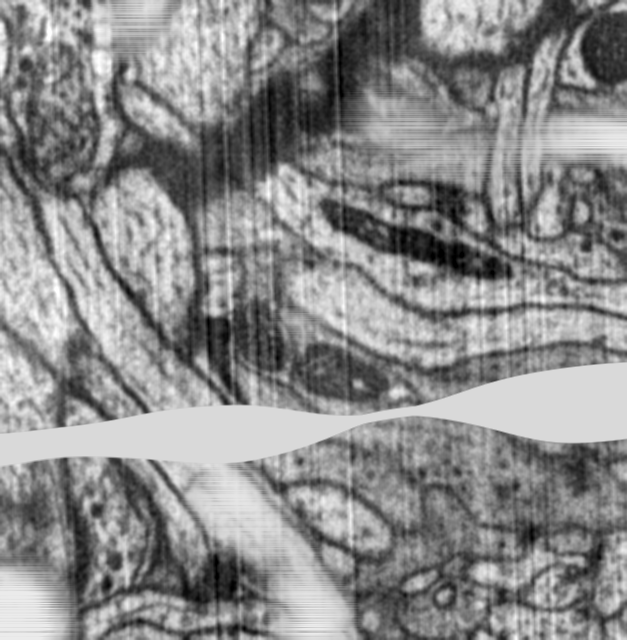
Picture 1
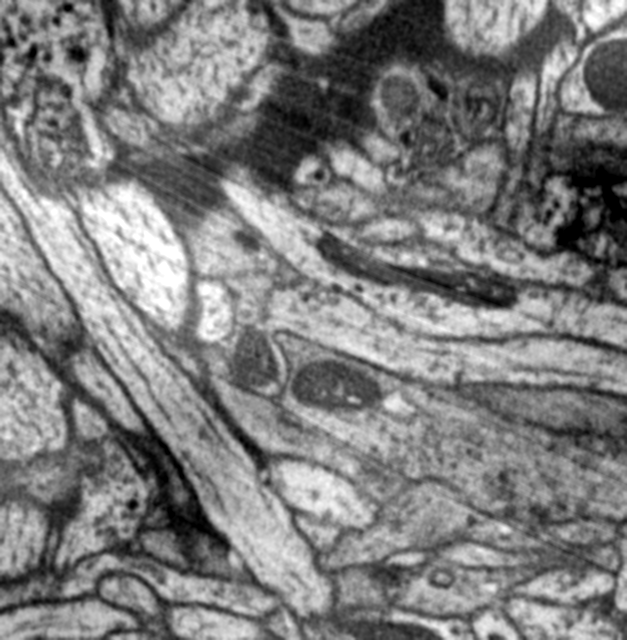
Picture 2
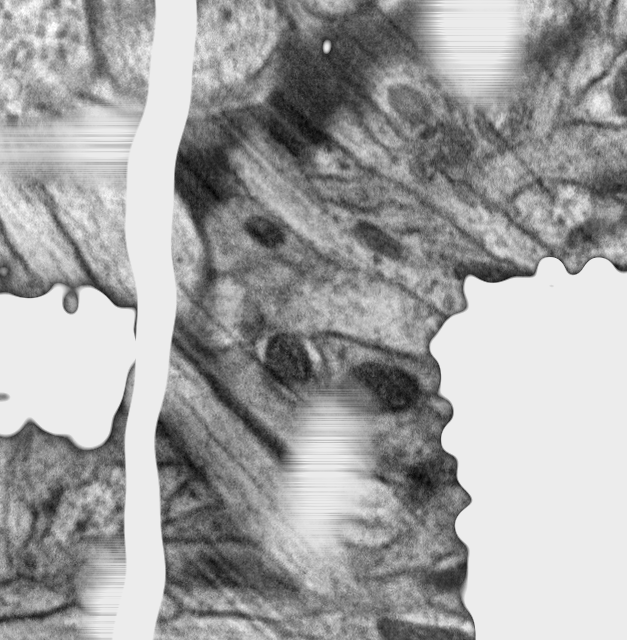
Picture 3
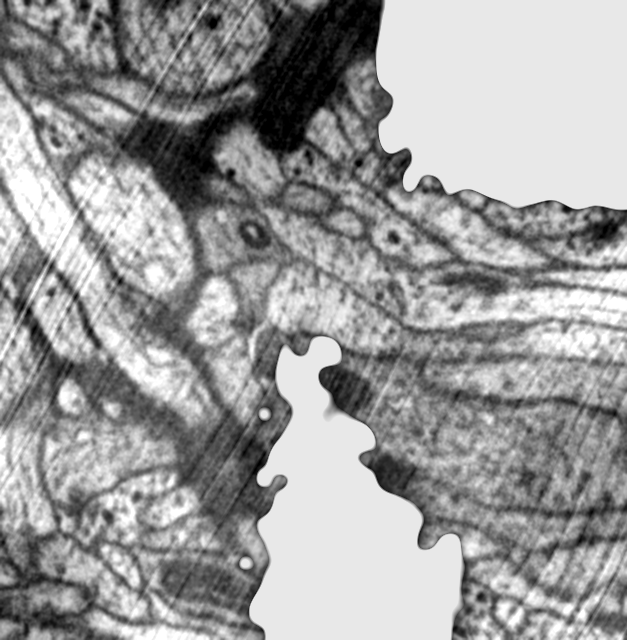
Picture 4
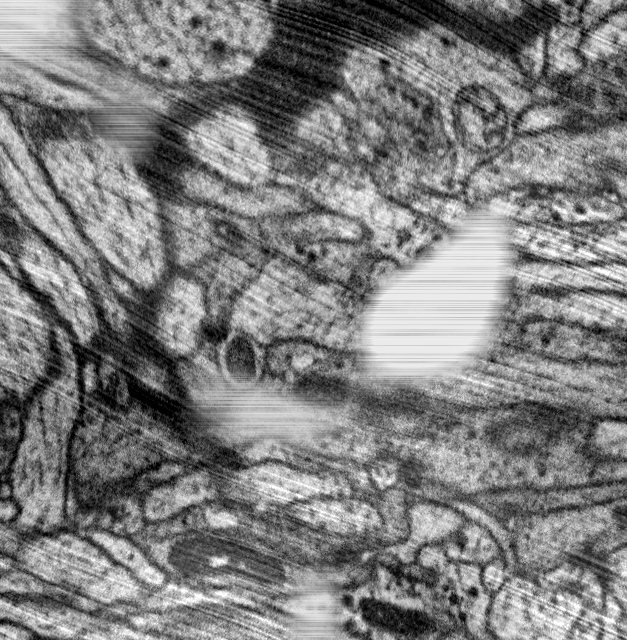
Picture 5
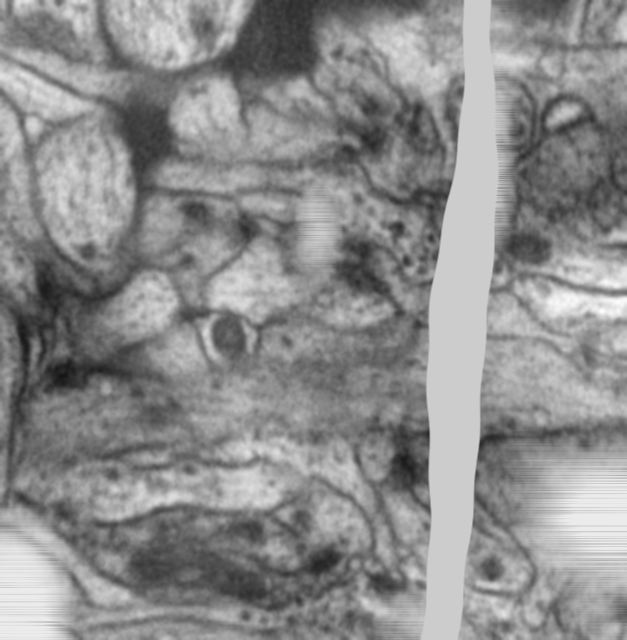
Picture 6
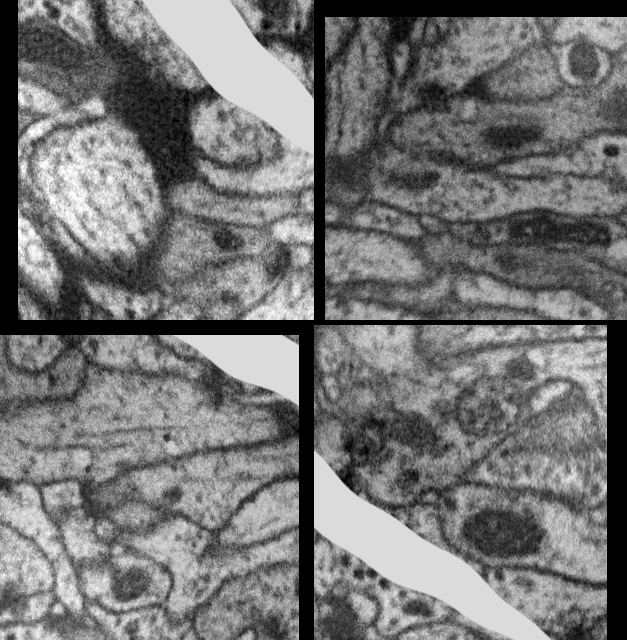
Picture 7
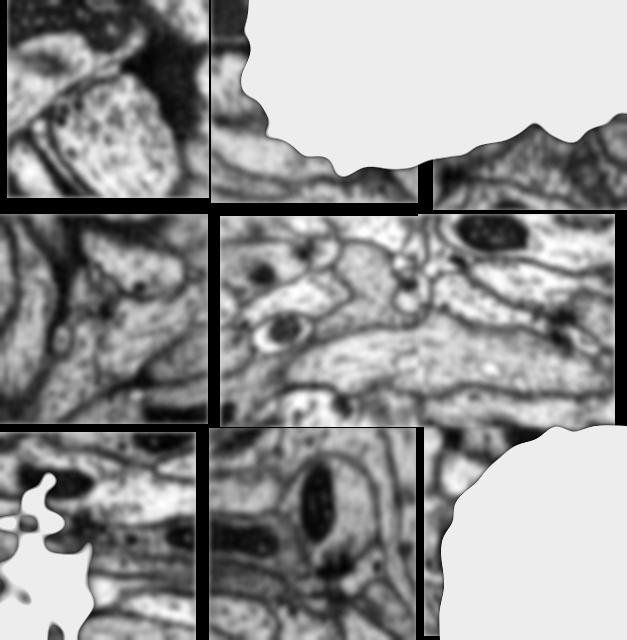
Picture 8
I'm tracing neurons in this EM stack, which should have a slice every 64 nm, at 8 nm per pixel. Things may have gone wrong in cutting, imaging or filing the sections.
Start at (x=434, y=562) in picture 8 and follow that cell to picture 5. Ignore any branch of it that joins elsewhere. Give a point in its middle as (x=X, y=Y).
(x=473, y=544)

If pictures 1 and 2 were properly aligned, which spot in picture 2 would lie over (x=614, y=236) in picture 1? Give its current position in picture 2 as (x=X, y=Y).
(x=617, y=252)

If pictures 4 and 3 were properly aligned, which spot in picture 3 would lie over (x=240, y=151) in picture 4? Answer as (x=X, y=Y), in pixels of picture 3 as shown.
(x=250, y=145)

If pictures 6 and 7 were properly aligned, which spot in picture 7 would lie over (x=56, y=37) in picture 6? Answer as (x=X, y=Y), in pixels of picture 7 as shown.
(x=54, y=50)

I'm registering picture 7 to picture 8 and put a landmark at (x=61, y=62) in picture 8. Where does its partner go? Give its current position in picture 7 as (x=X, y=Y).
(x=42, y=94)

